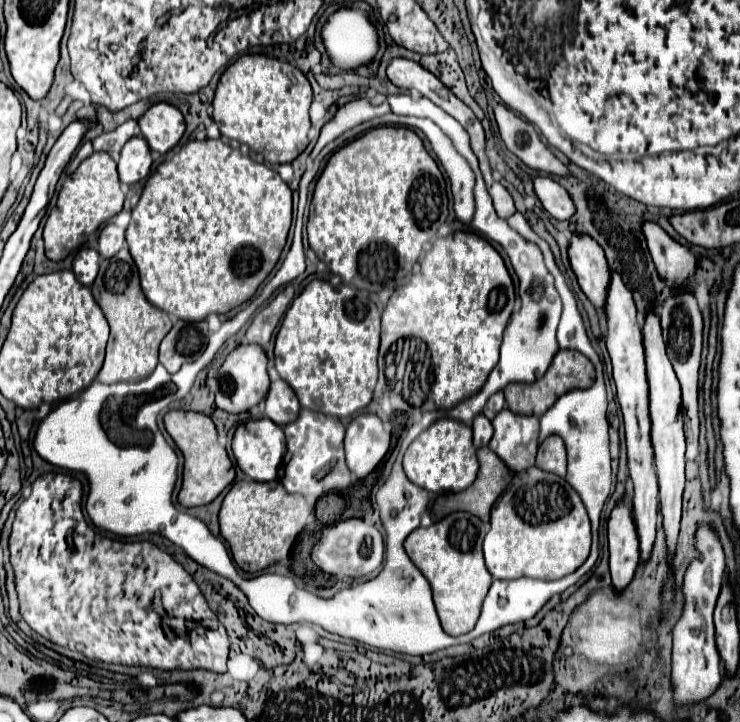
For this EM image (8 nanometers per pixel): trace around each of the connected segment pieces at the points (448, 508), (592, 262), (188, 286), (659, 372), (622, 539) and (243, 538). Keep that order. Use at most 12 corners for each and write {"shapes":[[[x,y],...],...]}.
{"shapes":[[[490,447],[478,449],[480,471],[462,493],[440,495],[432,515],[468,511],[484,523],[512,471]],[[572,237],[580,289],[606,311],[610,265],[592,237]],[[222,139],[148,177],[126,229],[146,299],[248,301],[292,191]],[[660,319],[644,325],[660,513],[674,553],[684,491],[682,391]],[[630,501],[608,519],[610,573],[616,591],[634,575],[638,533]],[[238,481],[220,535],[256,573],[288,557],[312,509],[272,483]]]}

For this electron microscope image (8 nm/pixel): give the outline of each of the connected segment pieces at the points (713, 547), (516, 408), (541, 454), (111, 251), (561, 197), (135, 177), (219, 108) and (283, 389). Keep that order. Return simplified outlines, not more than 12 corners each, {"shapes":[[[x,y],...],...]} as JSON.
{"shapes":[[[710,523],[696,527],[674,625],[676,703],[722,681],[714,605],[724,551]],[[558,351],[536,383],[510,383],[506,405],[542,417],[560,395],[588,389],[594,365],[578,351]],[[550,435],[538,447],[536,467],[566,475],[566,447]],[[108,223],[98,253],[106,259],[124,247],[124,229]],[[536,177],[534,191],[552,217],[574,215],[574,201],[554,179]],[[132,137],[118,161],[126,185],[148,177],[152,167],[148,143]],[[268,55],[220,77],[214,123],[270,165],[308,145],[312,87]],[[282,379],[270,383],[266,417],[280,427],[300,411],[296,393]]]}

